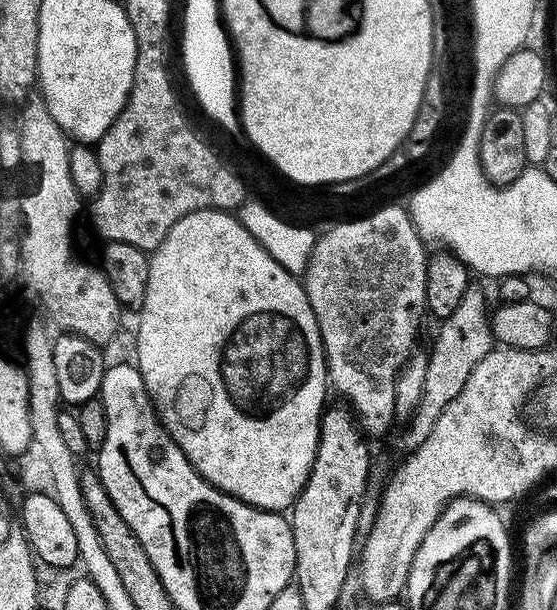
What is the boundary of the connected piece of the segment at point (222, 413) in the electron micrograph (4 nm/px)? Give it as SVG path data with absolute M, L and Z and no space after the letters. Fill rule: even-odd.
M197 211L196 213L188 213L188 217L180 217L180 221L176 221L176 225L172 225L172 229L168 233L168 237L164 237L164 241L149 256L150 268L148 269L147 292L144 293L143 301L140 306L138 315L138 359L136 358L136 366L138 372L142 375L142 380L146 386L146 391L150 394L150 399L154 402L154 410L157 411L159 419L166 426L166 432L176 441L176 445L182 447L182 451L188 457L188 461L195 469L201 473L204 478L210 482L216 489L220 489L224 493L228 493L232 497L236 497L240 501L244 501L253 507L259 507L261 511L277 511L285 512L287 509L293 508L295 499L304 489L304 485L310 476L313 461L316 460L318 447L318 439L321 436L321 421L326 402L326 387L328 391L328 372L326 370L326 351L322 348L322 334L318 328L316 321L316 313L312 309L312 305L306 296L306 288L296 278L292 272L286 271L280 264L275 261L268 252L266 252L260 241L256 241L252 237L252 233L245 228L237 214L228 211ZM254 311L280 311L286 313L288 317L292 317L302 329L304 329L304 337L308 341L308 349L310 349L310 371L308 371L308 379L306 385L294 395L294 399L290 403L286 403L282 409L278 409L276 415L272 415L266 421L254 421L248 419L244 415L240 415L230 401L226 399L226 393L222 389L220 377L218 377L218 347L224 343L224 339L228 337L228 333L234 329L234 325L246 317L248 313Z

